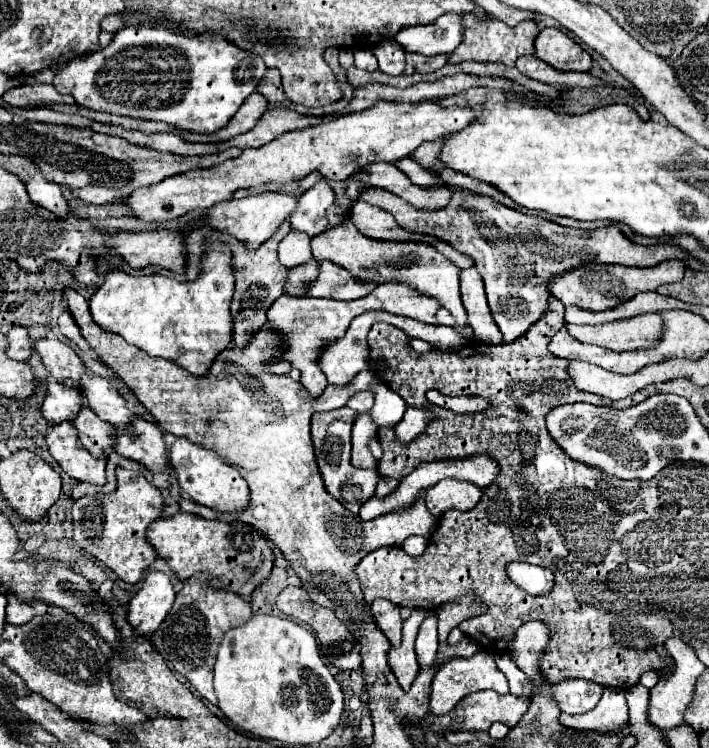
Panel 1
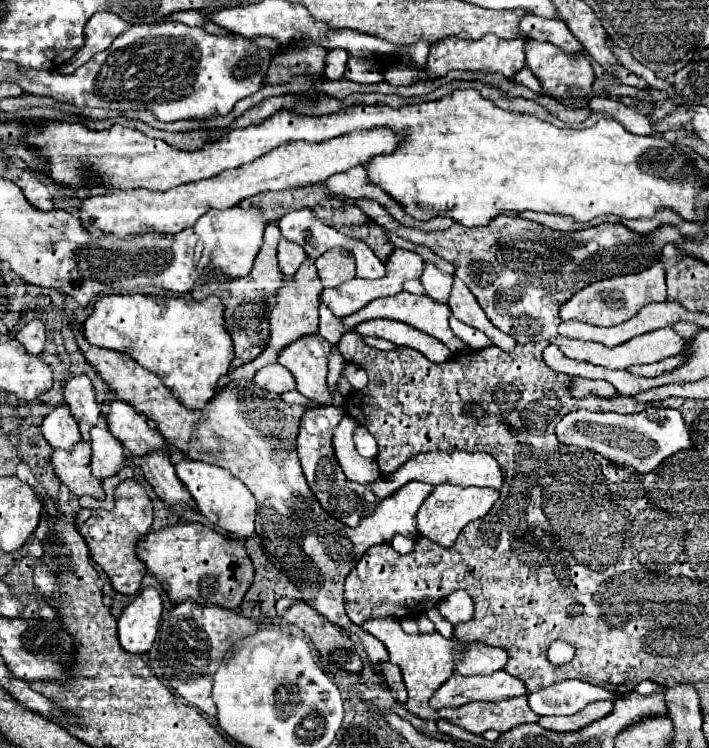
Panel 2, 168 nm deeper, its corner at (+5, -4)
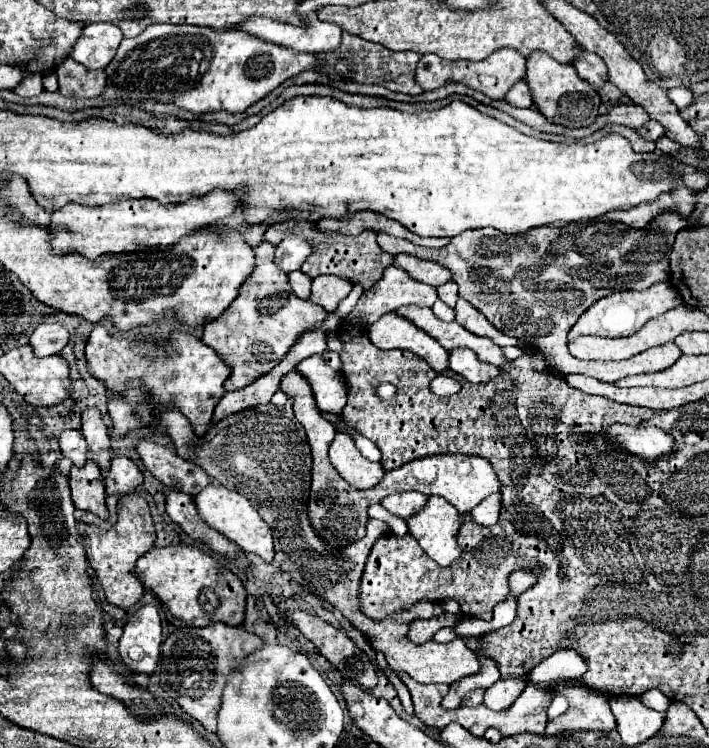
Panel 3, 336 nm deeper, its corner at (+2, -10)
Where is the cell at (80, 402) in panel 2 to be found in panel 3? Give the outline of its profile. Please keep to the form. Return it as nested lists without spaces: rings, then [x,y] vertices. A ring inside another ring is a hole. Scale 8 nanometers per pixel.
[[[86,408],[82,412],[82,428],[80,428],[82,436],[88,442],[90,448],[90,460],[98,462],[98,466],[102,470],[106,470],[106,466],[110,466],[110,436],[108,436],[108,426],[102,420],[102,414],[98,408]]]

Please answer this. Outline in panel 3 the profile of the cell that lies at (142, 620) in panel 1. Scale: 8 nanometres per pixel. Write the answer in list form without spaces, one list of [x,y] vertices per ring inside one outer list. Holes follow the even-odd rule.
[[[146,604],[126,622],[118,644],[120,660],[136,674],[152,674],[160,656],[162,644],[160,614],[154,604]]]

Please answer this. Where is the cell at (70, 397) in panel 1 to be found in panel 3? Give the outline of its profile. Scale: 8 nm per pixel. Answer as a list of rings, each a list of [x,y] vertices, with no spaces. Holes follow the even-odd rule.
[[[64,430],[60,434],[60,450],[62,456],[70,458],[74,466],[84,466],[86,458],[88,458],[88,444],[84,440],[84,436],[80,434],[80,430]]]

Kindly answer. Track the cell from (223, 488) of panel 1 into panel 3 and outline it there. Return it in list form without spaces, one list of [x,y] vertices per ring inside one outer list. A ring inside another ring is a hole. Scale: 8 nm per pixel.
[[[210,482],[202,492],[198,492],[194,496],[194,504],[198,508],[198,514],[202,516],[202,520],[212,526],[214,530],[222,532],[228,540],[232,540],[234,544],[238,544],[244,552],[252,552],[256,556],[260,556],[266,562],[272,562],[274,558],[274,546],[272,546],[272,530],[268,528],[268,524],[260,518],[258,510],[250,504],[250,500],[218,482]]]

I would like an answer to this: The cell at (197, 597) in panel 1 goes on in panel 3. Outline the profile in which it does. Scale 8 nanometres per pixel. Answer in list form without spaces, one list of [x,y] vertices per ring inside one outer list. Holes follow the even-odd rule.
[[[214,622],[206,628],[176,628],[162,644],[162,654],[158,660],[160,684],[168,692],[168,696],[182,706],[186,714],[194,716],[206,730],[216,732],[220,694],[228,674],[238,668],[250,652],[262,646],[262,638],[244,630],[244,626],[228,626],[224,622]]]

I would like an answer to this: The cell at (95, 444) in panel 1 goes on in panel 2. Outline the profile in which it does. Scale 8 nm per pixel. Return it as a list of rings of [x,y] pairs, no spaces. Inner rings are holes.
[[[101,422],[91,430],[91,472],[103,480],[119,472],[125,466],[125,452],[123,444],[109,432],[109,428]]]

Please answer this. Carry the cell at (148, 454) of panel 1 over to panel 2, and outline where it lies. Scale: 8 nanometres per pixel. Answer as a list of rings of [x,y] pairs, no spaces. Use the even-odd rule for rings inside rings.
[[[153,452],[147,456],[135,456],[131,462],[139,468],[143,468],[145,480],[153,486],[155,494],[169,506],[175,506],[177,502],[183,502],[187,508],[197,510],[195,500],[183,486],[183,482],[177,478],[175,468],[171,464],[171,458],[165,452]]]

